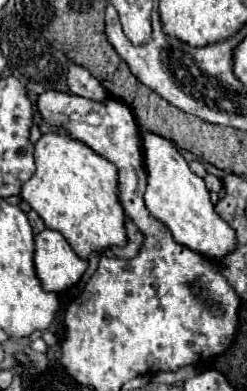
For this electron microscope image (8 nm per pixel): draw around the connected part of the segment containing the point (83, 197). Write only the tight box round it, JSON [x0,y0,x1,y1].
[20,132,126,258]

